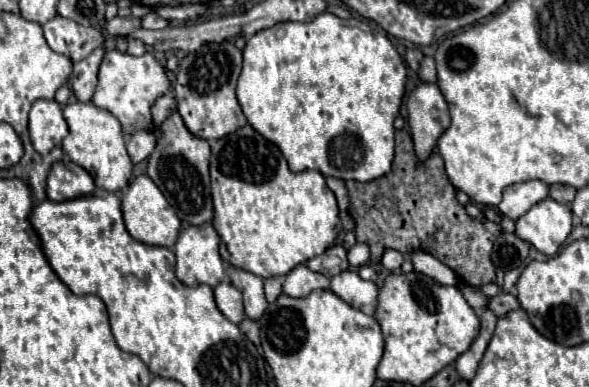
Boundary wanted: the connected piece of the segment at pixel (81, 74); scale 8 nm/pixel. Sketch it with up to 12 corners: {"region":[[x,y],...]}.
{"region":[[105,50],[73,64],[71,86],[79,102],[91,102]]}

